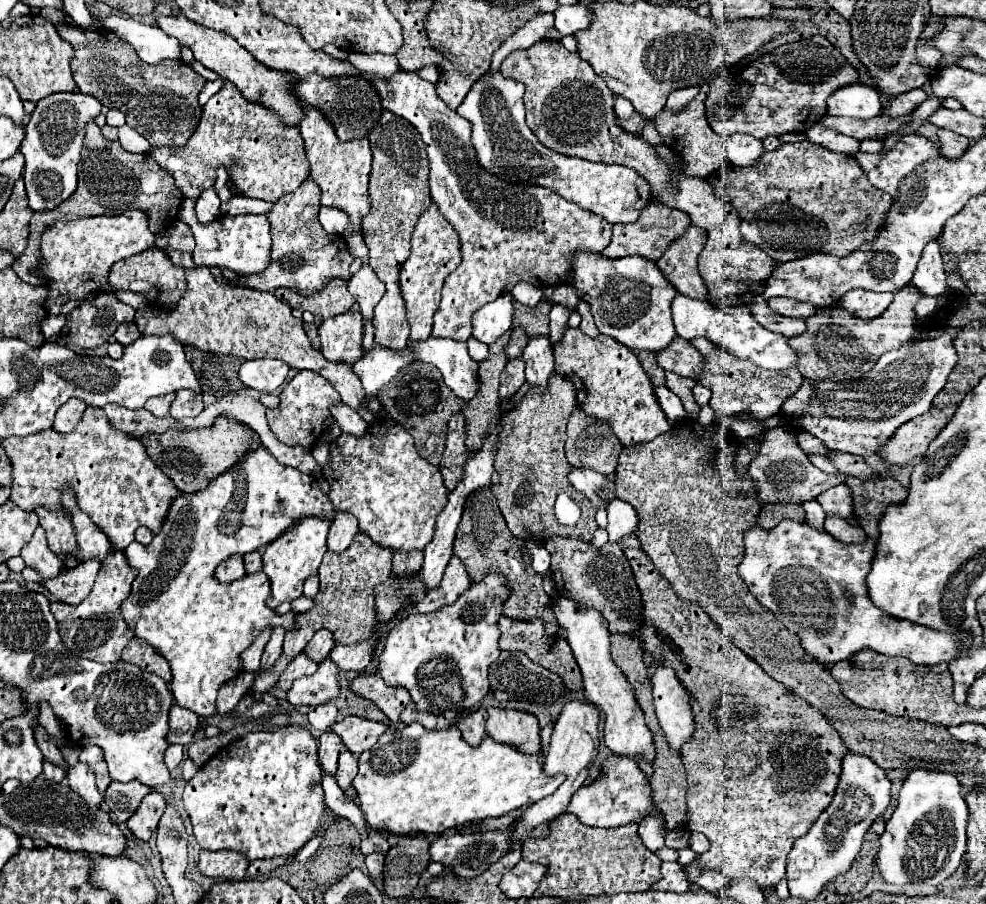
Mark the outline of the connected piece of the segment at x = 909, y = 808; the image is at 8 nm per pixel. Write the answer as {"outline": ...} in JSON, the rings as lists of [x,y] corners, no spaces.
{"outline":[[[914,769],[898,795],[898,805],[892,817],[886,821],[886,831],[880,837],[880,851],[878,851],[878,867],[884,881],[904,887],[906,883],[914,883],[922,877],[932,877],[930,885],[938,887],[944,879],[948,879],[960,865],[962,855],[966,851],[966,821],[968,821],[968,805],[960,795],[960,783],[952,773],[942,771],[928,771],[928,769]]]}

